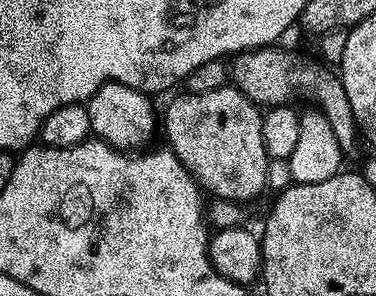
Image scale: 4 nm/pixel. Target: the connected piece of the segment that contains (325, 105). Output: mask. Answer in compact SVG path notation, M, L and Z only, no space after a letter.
M269 44L235 55L230 62L230 78L236 89L260 108L283 106L291 103L291 98L309 98L312 101L309 103L321 110L326 120L330 120L330 128L334 128L334 136L338 136L338 144L343 153L352 154L356 150L356 134L358 138L354 108L350 108L346 88L339 77L327 65L316 62L311 62L292 50L283 50L280 44Z

